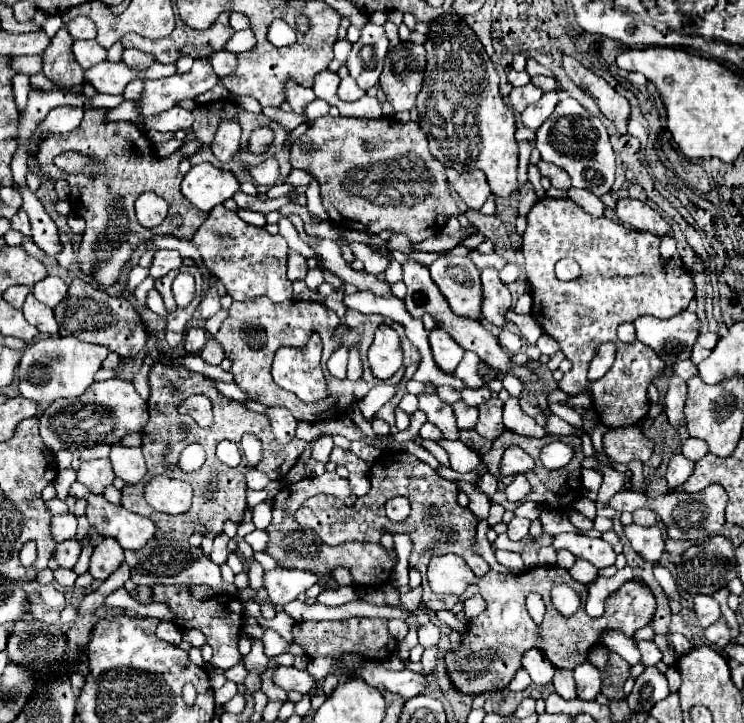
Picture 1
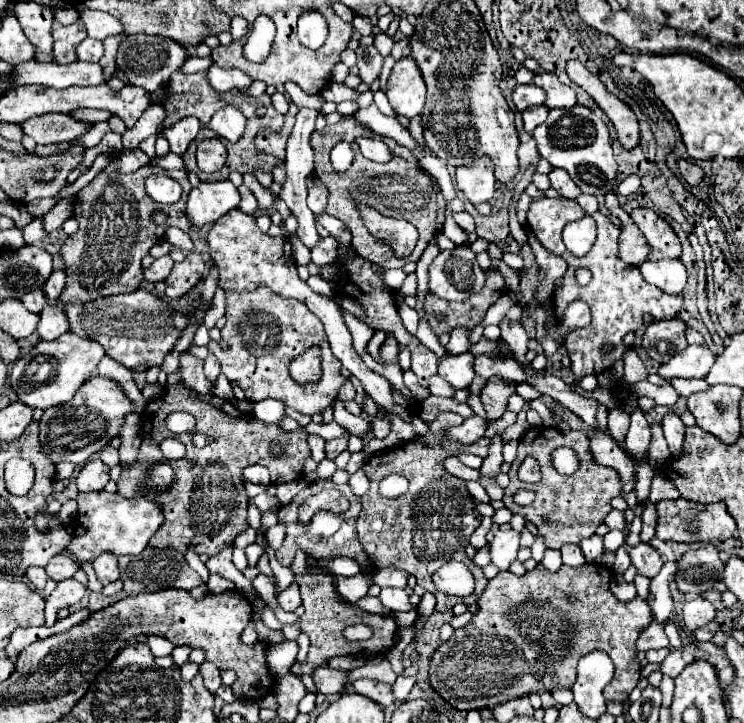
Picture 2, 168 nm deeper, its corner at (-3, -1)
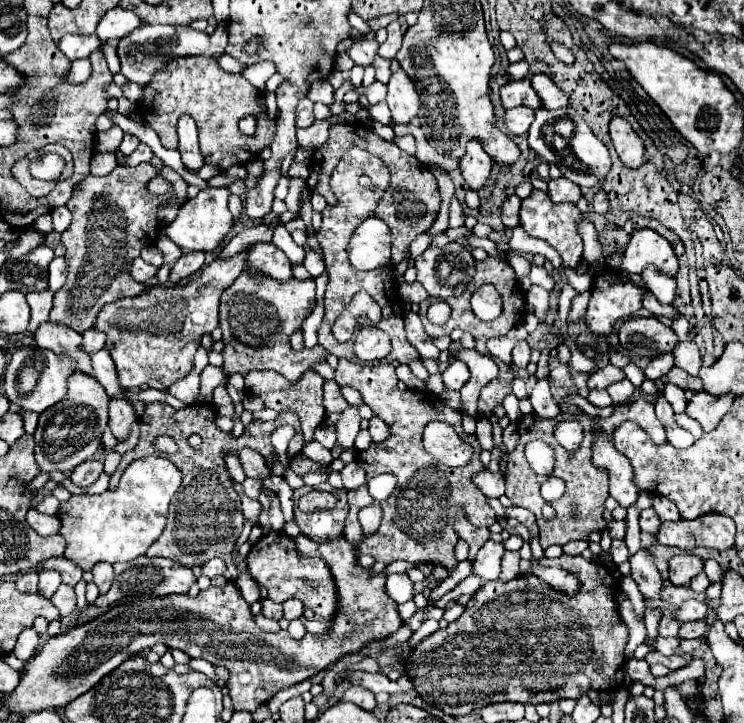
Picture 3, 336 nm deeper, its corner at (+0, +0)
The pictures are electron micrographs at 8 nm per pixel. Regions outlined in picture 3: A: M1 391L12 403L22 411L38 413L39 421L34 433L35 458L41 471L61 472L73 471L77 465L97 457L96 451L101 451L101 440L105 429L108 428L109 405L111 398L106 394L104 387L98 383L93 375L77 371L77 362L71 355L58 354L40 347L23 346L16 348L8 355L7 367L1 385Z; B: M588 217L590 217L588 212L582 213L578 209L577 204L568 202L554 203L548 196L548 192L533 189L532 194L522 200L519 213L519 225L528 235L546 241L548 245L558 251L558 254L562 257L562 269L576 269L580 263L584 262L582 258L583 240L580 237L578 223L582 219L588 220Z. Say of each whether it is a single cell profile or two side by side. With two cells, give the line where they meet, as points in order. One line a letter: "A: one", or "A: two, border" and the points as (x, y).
A: two, border (76, 369), (67, 379), (65, 395), (39, 414)
B: one

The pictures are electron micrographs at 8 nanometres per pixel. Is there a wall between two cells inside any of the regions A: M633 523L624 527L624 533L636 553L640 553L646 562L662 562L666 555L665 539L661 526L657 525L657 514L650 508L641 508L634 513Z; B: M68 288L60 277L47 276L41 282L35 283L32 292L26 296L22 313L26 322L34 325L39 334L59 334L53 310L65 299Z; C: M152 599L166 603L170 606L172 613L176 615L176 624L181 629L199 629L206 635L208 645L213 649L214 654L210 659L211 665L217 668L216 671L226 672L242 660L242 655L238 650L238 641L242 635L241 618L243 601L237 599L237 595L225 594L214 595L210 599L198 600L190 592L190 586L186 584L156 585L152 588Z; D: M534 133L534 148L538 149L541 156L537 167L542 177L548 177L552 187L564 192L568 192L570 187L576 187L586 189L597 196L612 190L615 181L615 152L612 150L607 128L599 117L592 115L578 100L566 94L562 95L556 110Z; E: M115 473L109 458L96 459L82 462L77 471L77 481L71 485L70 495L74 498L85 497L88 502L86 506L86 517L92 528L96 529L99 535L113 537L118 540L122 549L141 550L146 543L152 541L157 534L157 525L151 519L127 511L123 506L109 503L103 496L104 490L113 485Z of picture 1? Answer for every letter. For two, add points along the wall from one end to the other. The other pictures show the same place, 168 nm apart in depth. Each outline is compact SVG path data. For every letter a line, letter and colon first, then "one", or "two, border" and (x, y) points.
A: two, border (633, 522), (642, 526), (656, 524)
B: two, border (30, 292), (41, 302), (52, 310)
C: one
D: two, border (541, 160), (543, 159), (561, 166), (569, 177), (572, 186)
E: two, border (77, 481), (81, 482), (91, 493), (102, 495)

